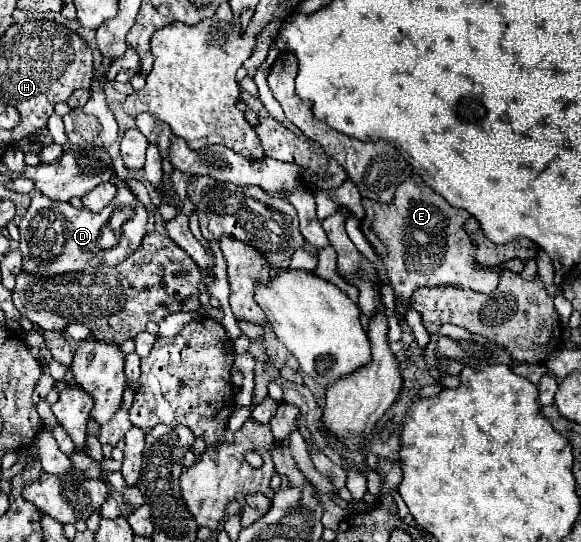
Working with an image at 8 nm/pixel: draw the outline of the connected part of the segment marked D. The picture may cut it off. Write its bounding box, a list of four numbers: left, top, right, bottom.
[18,179,148,275]

